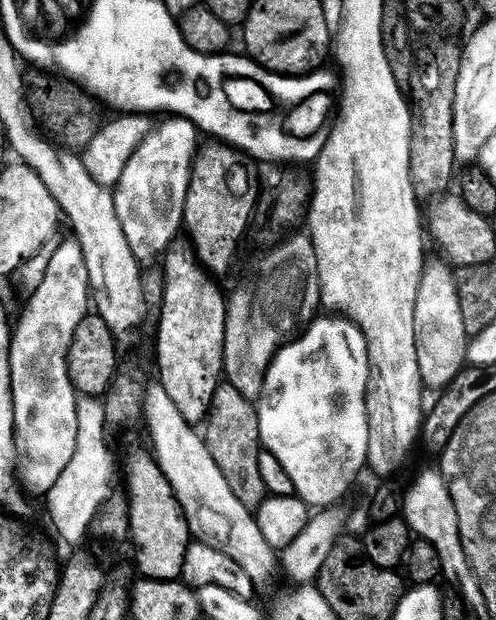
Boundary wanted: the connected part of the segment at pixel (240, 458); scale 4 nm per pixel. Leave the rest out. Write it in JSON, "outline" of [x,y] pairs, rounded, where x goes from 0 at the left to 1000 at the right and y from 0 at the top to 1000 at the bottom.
{"outline":[[[450,616],[429,635],[425,661],[435,673],[442,671],[442,681],[425,677],[413,687],[433,702],[415,708],[421,732],[429,732],[429,745],[438,745],[438,758],[446,758],[446,765],[454,765],[454,777],[462,777],[462,790],[470,790],[470,797],[478,797],[478,803],[488,813],[512,815],[516,811],[514,798],[520,797],[522,785],[530,781],[530,768],[522,763],[526,711],[522,706],[522,666],[516,653],[492,635],[486,635],[484,629],[474,627],[464,616]]]}

